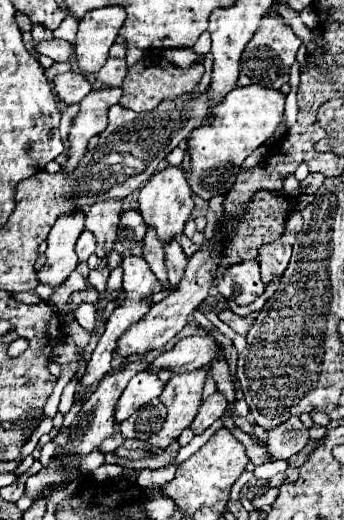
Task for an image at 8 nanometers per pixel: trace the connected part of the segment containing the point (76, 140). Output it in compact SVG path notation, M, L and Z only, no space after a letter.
M106 87L106 89L94 89L80 101L80 111L72 123L70 129L70 159L62 165L66 173L72 173L72 169L78 165L78 161L86 153L88 139L94 135L100 135L102 129L108 125L108 109L116 105L122 97L120 87Z

